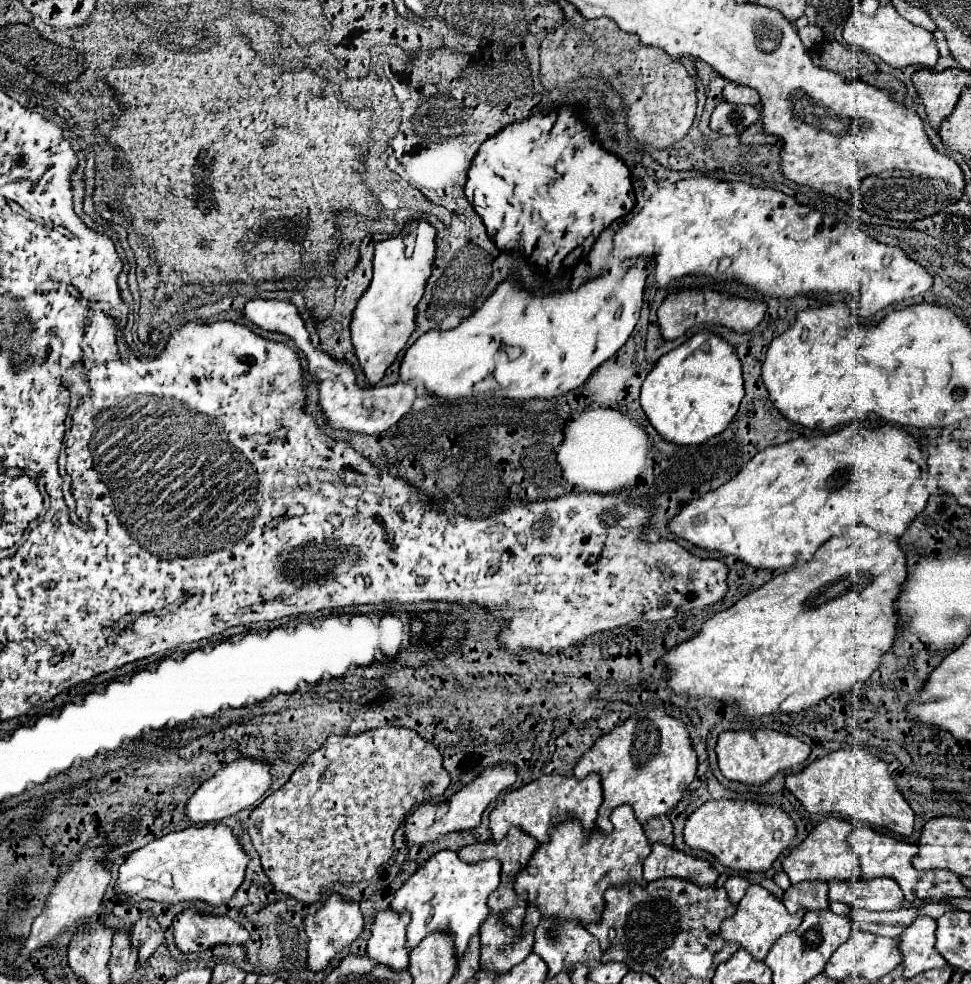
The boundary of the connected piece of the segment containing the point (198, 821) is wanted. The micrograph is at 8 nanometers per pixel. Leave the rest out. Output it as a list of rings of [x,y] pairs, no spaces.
[[[240,759],[230,763],[226,769],[218,771],[212,779],[204,781],[196,793],[188,799],[186,803],[186,817],[190,819],[190,823],[194,825],[206,825],[206,823],[216,823],[222,821],[224,817],[236,815],[246,807],[252,807],[270,787],[272,779],[270,779],[270,771],[264,763],[260,761],[252,761],[252,759]]]

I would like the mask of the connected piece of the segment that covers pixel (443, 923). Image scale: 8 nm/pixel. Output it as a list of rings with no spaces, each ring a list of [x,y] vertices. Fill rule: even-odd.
[[[440,851],[436,853],[434,857],[430,857],[394,895],[390,907],[392,911],[396,913],[404,913],[408,911],[412,921],[408,925],[408,939],[406,939],[406,945],[408,949],[414,949],[420,945],[420,941],[430,935],[430,933],[452,933],[454,935],[454,949],[456,949],[456,955],[458,959],[464,957],[464,951],[468,949],[470,945],[470,939],[474,935],[478,935],[482,923],[486,921],[486,917],[490,915],[488,911],[488,895],[492,891],[496,891],[500,885],[500,863],[496,863],[496,859],[490,859],[490,861],[480,861],[480,863],[474,863],[474,865],[468,865],[468,863],[462,863],[458,859],[458,855],[454,851]]]

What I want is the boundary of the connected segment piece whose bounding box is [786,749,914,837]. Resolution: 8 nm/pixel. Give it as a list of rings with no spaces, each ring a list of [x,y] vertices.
[[[840,749],[810,763],[800,773],[788,775],[786,787],[808,813],[854,817],[872,827],[886,827],[902,837],[910,837],[914,831],[914,811],[896,789],[888,765],[860,749]]]

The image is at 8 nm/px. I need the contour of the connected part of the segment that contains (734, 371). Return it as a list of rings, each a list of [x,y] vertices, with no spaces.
[[[700,331],[658,359],[642,383],[640,403],[664,441],[674,445],[700,445],[730,425],[742,397],[742,365],[734,347],[714,333]]]

